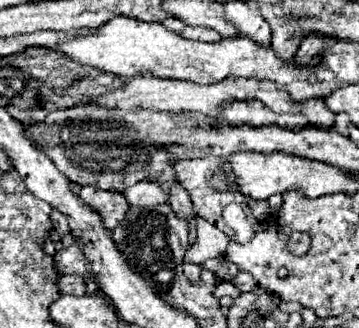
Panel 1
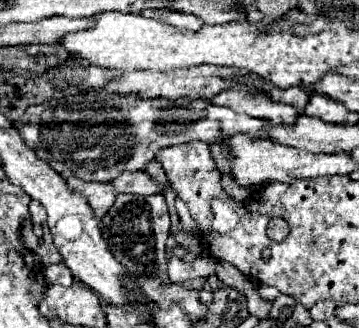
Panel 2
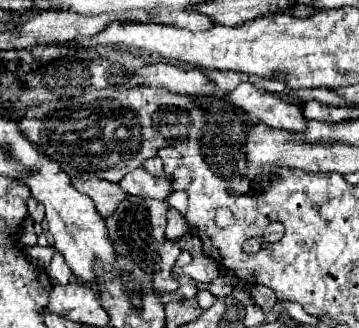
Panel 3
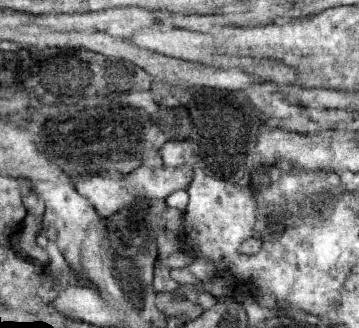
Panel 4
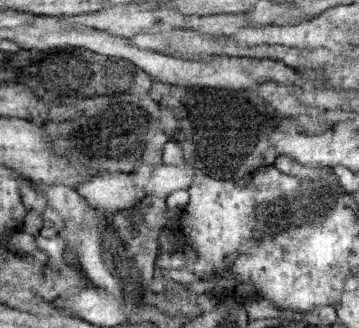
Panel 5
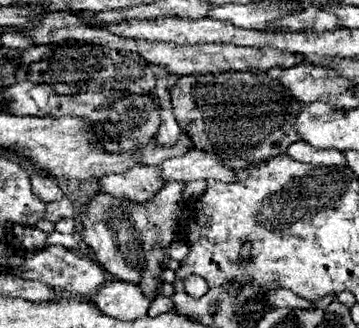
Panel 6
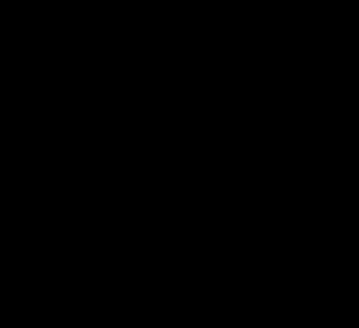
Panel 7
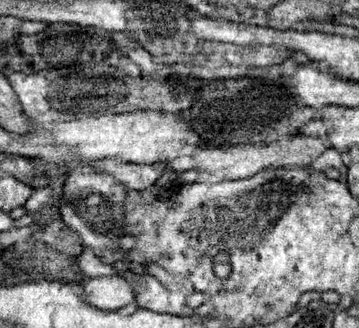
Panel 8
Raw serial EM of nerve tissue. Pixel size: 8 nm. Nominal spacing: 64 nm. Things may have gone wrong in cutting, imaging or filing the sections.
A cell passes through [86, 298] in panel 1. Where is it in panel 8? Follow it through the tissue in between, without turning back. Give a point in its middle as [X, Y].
[114, 293]

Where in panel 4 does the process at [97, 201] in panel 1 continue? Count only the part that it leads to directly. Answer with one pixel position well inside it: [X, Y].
[107, 194]

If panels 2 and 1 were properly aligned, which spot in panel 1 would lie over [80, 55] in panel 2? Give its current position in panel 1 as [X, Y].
[103, 64]

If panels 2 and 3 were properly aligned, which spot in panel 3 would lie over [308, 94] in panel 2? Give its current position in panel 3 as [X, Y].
[308, 94]

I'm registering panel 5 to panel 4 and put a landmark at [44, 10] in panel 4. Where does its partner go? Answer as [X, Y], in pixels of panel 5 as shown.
[44, 10]

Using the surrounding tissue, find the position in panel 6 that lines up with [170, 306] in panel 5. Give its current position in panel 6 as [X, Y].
[188, 297]

